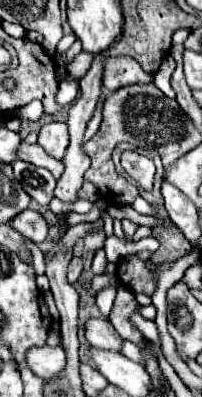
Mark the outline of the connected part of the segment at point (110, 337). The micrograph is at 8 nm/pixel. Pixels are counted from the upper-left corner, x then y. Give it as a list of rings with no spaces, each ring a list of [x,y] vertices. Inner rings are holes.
[[[89,319],[87,321],[87,341],[97,349],[109,349],[109,351],[121,351],[123,339],[121,335],[109,325],[105,319]]]

